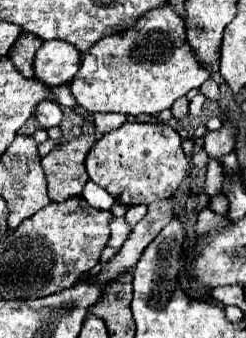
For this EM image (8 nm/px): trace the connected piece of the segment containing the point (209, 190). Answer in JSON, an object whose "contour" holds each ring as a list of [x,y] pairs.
{"contour":[[[208,158],[208,167],[205,181],[205,193],[209,197],[213,197],[222,191],[222,184],[224,180],[224,168],[214,158]]]}

